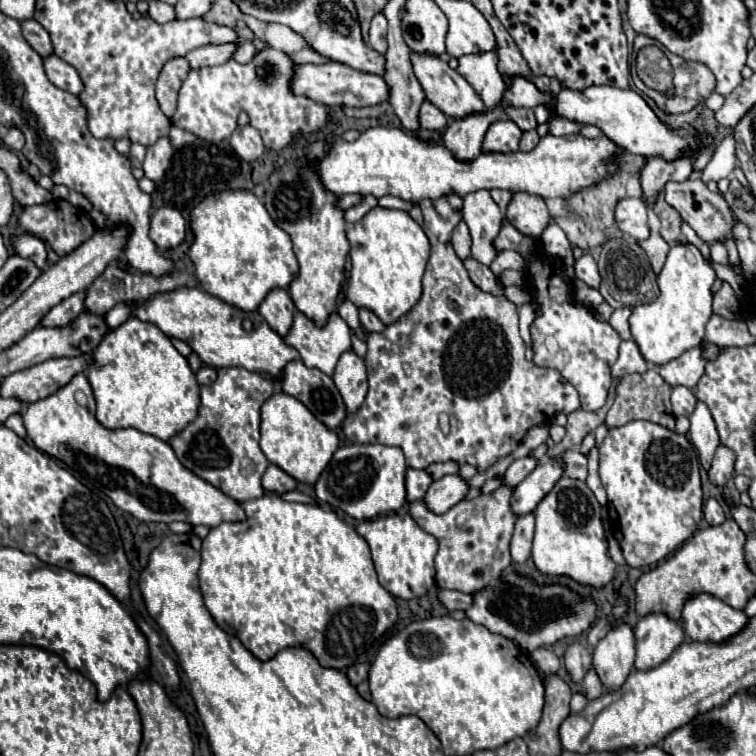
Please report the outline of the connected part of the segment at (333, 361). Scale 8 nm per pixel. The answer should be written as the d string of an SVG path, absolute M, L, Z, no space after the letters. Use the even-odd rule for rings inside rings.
M296 312L294 316L294 322L292 322L292 328L290 332L284 336L284 342L292 348L296 348L302 356L302 362L308 366L308 368L318 368L322 370L324 374L332 376L336 364L338 364L338 358L342 352L346 352L348 348L352 348L350 344L350 328L348 324L340 318L338 312L332 312L326 320L324 326L316 326L308 316L304 316L302 312Z

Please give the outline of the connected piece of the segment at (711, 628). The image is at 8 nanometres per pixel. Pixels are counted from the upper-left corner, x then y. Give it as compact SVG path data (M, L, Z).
M706 592L690 596L682 608L682 626L690 640L724 640L724 636L740 632L744 620L748 616L742 610L734 610Z

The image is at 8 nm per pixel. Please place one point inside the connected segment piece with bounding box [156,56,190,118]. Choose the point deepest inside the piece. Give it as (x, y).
(173, 73)

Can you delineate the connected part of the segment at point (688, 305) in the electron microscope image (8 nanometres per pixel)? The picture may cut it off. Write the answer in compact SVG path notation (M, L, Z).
M678 242L670 248L666 264L658 274L660 294L652 304L642 304L632 310L630 334L642 358L654 366L664 366L666 360L678 358L682 352L696 348L704 340L704 326L712 316L712 284L716 274L710 262L692 244Z

